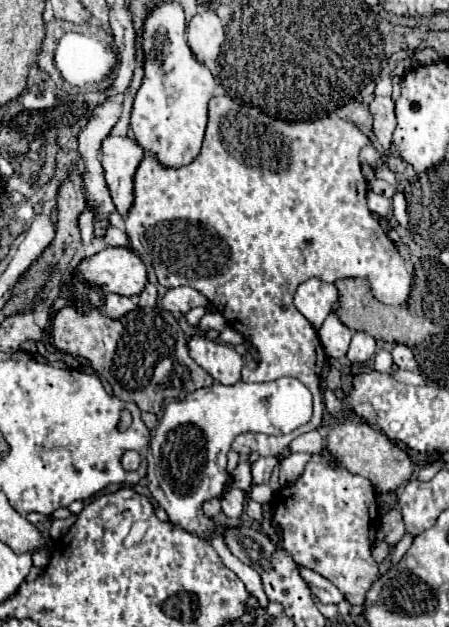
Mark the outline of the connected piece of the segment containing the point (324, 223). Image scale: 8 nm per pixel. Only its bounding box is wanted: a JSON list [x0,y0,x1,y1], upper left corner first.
[124,96,412,456]

